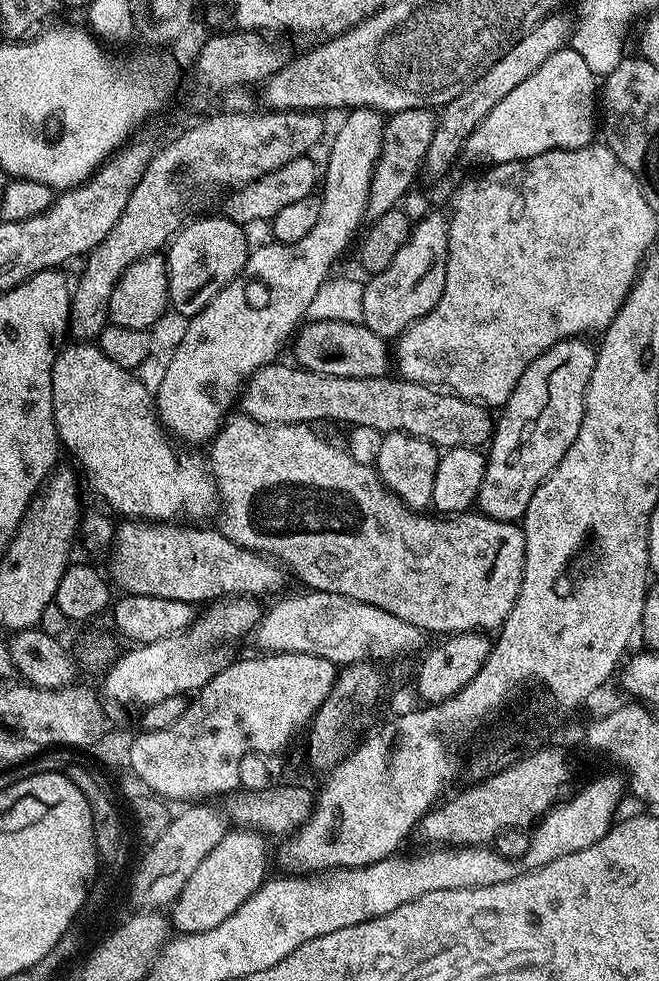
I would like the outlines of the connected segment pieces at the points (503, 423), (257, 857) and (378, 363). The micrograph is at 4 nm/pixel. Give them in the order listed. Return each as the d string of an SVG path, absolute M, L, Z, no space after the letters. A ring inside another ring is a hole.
M573 338L550 346L518 378L518 386L514 386L495 421L494 435L486 452L486 474L474 501L483 515L495 520L523 521L534 490L562 462L566 450L570 450L570 442L578 438L586 386L596 361L595 351L583 344L581 339Z
M230 830L224 834L222 841L187 879L179 898L171 905L172 924L177 933L184 935L214 929L261 887L266 878L266 852L261 839L261 835L248 830Z
M316 320L311 323L305 323L294 340L294 345L300 351L299 363L303 367L311 372L338 378L378 378L389 375L391 368L388 367L394 364L389 341L376 336L374 330L367 328L364 323L350 320Z

